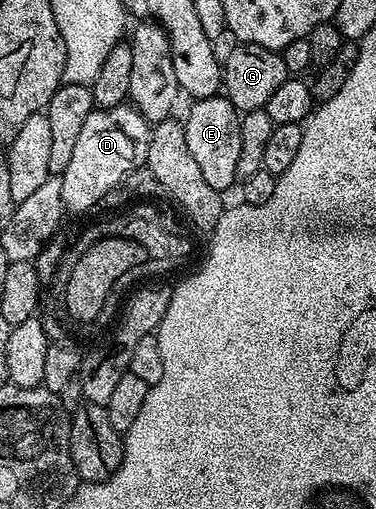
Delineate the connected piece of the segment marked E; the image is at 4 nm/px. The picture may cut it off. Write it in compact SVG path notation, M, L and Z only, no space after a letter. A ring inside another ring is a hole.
M223 95L201 97L193 100L191 104L188 117L183 118L186 147L190 147L190 155L194 155L206 183L210 183L210 187L215 189L227 191L238 181L238 151L242 151L241 114Z

